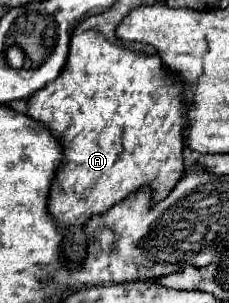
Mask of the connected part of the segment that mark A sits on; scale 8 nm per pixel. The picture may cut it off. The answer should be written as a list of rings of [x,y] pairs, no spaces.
[[[85,22],[75,28],[61,76],[29,98],[27,112],[27,116],[45,122],[63,144],[65,158],[49,194],[49,212],[61,228],[67,230],[69,248],[65,248],[65,256],[69,256],[69,260],[81,260],[81,244],[85,238],[77,232],[91,214],[107,212],[115,202],[145,184],[155,190],[155,200],[161,200],[183,176],[185,130],[189,126],[187,114],[191,110],[191,104],[185,102],[183,96],[185,88],[183,80],[177,80],[177,74],[163,64],[157,52],[149,54],[117,46],[97,28],[87,28]]]

